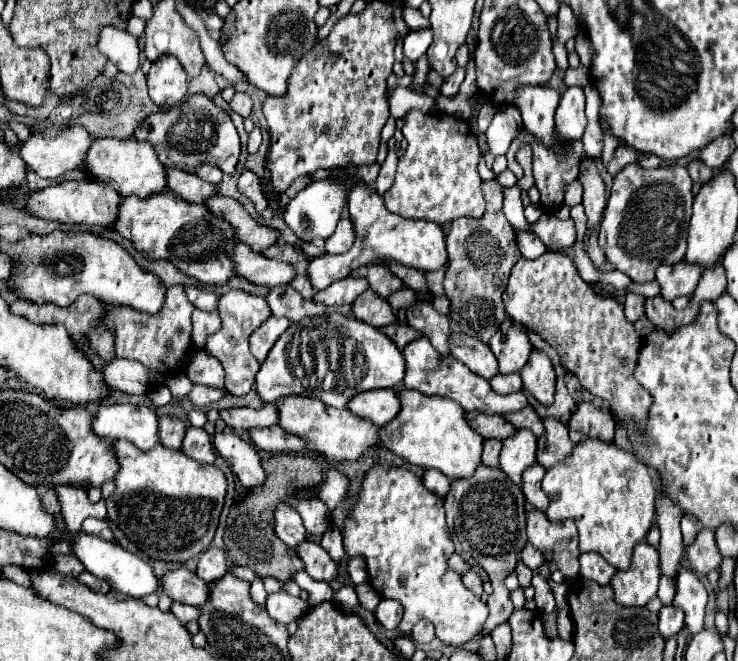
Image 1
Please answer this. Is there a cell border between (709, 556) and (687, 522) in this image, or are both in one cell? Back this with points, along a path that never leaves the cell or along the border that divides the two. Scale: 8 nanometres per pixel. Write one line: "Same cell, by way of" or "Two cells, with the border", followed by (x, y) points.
Two cells, with the border (686, 548), (693, 544), (693, 540), (695, 540), (697, 532), (699, 532), (699, 530), (702, 530), (704, 527)

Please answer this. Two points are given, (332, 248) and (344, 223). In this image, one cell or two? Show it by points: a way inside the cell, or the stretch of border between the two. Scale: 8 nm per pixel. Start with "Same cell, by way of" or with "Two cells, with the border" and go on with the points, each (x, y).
Same cell, by way of (341, 236)

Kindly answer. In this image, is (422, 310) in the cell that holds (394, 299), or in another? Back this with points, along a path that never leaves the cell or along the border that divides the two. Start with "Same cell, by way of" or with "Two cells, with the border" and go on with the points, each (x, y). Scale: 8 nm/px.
Two cells, with the border (407, 323), (406, 309), (411, 304), (414, 304), (418, 297)

